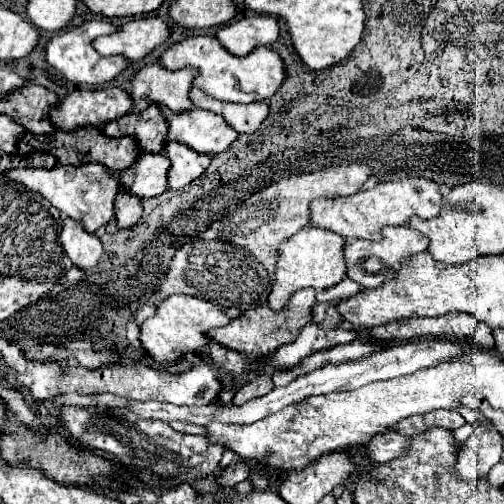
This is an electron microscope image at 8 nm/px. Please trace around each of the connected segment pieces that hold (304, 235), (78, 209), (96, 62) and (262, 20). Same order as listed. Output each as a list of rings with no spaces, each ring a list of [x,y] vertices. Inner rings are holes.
[[[304,228],[302,232],[290,236],[280,244],[280,260],[276,270],[276,282],[270,294],[270,308],[282,310],[286,306],[286,300],[302,288],[330,288],[338,284],[346,276],[346,260],[344,260],[344,240],[336,232],[326,232],[324,228]]]
[[[96,162],[82,164],[82,166],[60,166],[56,164],[50,170],[44,168],[24,168],[24,170],[10,170],[2,176],[40,192],[54,208],[64,212],[66,216],[78,220],[88,232],[96,232],[114,216],[114,198],[118,194],[118,180],[110,176],[110,172]]]
[[[86,20],[82,22],[82,26],[78,28],[72,28],[72,30],[66,30],[66,32],[60,32],[56,36],[52,36],[46,44],[46,62],[50,66],[54,66],[60,74],[64,74],[70,82],[74,84],[86,84],[86,86],[100,86],[100,84],[106,84],[110,80],[114,80],[124,68],[126,68],[126,58],[124,56],[114,56],[114,58],[108,58],[108,56],[102,56],[98,54],[94,48],[92,48],[92,40],[96,36],[102,36],[102,34],[110,34],[114,32],[116,26],[106,22],[106,20]]]
[[[252,16],[222,26],[216,38],[234,56],[246,56],[256,46],[270,46],[278,40],[278,22],[272,16]]]

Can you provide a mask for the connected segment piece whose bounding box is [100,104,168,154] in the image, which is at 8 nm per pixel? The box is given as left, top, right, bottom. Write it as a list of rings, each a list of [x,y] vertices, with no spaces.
[[[150,104],[150,108],[138,114],[130,112],[118,118],[114,124],[104,124],[100,128],[106,132],[106,136],[114,138],[132,136],[142,152],[154,152],[154,154],[164,148],[168,134],[168,124],[156,104]]]

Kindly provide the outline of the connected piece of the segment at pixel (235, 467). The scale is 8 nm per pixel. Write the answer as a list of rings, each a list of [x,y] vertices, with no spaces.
[[[236,462],[236,464],[230,464],[222,472],[220,482],[222,482],[222,486],[230,486],[232,488],[234,484],[238,484],[242,480],[248,480],[248,478],[250,478],[250,466],[246,462]]]

